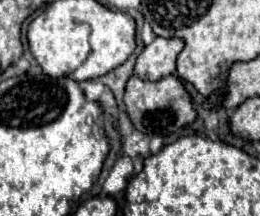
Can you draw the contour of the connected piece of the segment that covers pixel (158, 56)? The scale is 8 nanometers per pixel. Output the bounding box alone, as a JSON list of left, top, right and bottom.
[134,38,184,80]

